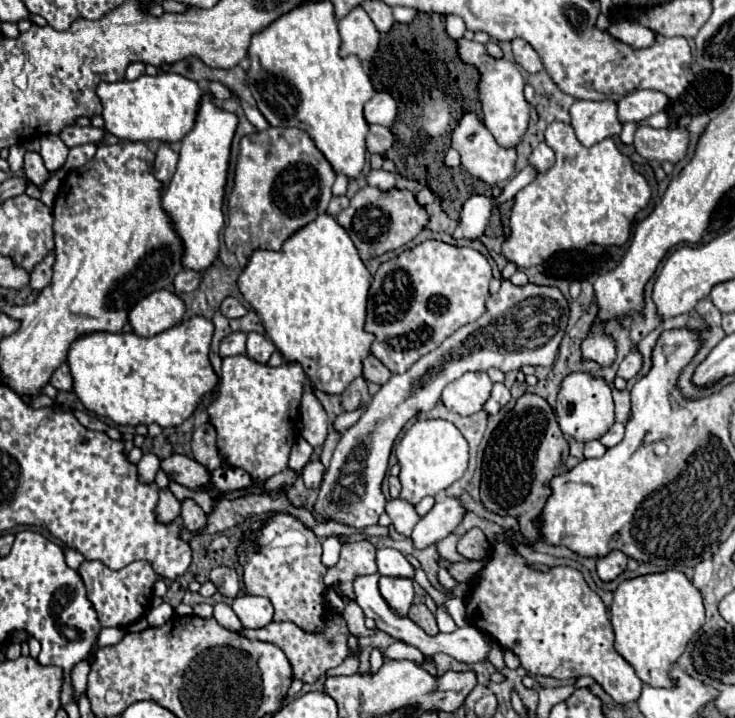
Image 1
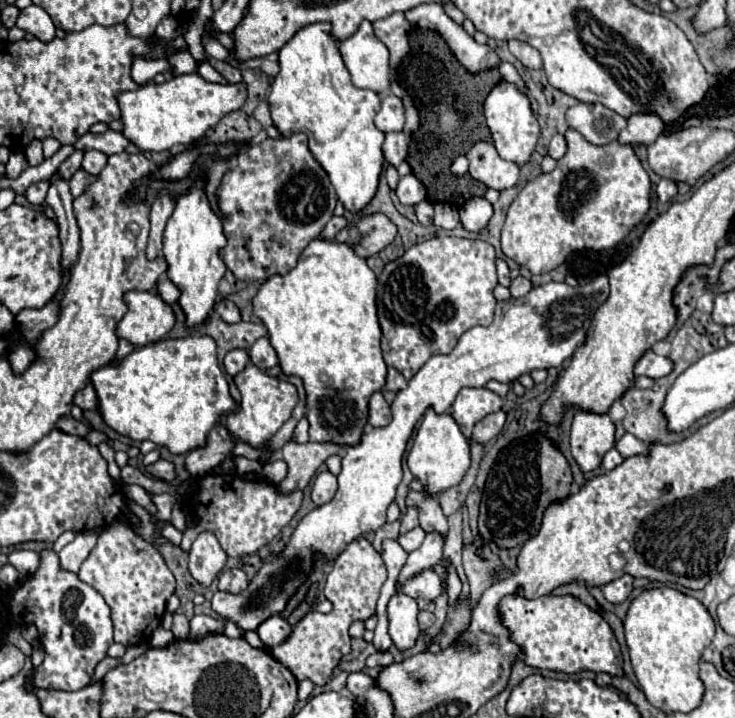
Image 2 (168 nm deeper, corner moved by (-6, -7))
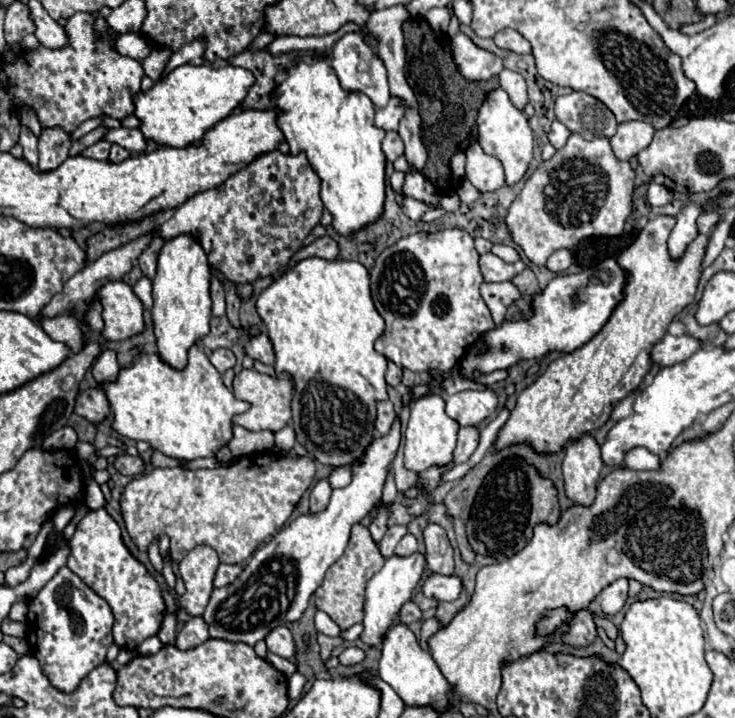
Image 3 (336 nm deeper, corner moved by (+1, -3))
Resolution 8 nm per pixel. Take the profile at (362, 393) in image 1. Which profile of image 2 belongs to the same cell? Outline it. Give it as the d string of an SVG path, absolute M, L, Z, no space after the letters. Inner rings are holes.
M376 392L370 398L370 416L368 416L368 424L378 428L378 426L386 426L390 422L390 404L384 400L384 396L380 392Z

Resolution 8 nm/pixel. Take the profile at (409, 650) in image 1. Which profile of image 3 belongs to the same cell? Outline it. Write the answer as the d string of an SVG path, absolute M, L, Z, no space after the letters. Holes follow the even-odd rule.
M345 648L341 652L341 656L339 656L339 662L341 664L359 664L359 662L363 662L363 658L365 658L363 650L359 650L359 648Z

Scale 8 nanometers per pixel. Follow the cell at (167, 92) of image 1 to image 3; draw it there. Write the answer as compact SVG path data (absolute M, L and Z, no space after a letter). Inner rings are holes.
M179 66L155 82L153 88L133 96L133 116L137 116L139 130L147 140L175 148L199 144L207 128L227 118L241 104L253 82L255 78L245 68L223 66L211 70L207 66Z

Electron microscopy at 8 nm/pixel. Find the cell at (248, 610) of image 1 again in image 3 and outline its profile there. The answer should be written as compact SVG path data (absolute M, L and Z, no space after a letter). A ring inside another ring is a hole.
M277 626L273 628L267 636L265 636L265 644L271 652L283 656L283 658L293 658L295 656L295 642L291 632L287 630L287 626Z

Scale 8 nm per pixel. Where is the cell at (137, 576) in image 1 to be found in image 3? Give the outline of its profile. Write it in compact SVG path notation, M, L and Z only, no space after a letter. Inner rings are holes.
M91 510L87 514L73 538L69 538L71 556L67 568L75 572L91 590L95 590L113 610L113 640L123 650L135 650L145 638L157 634L165 618L165 600L161 596L159 582L149 574L149 570L129 552L123 542L121 526L111 518L111 514L101 510Z

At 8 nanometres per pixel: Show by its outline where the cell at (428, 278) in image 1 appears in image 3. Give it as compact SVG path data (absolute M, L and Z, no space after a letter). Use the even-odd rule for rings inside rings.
M439 230L439 232L419 232L419 234L413 234L413 236L407 236L407 238L401 238L397 244L393 244L391 248L383 250L379 254L379 258L375 260L375 266L371 270L371 294L373 294L373 302L375 302L375 308L377 312L381 314L381 318L385 320L385 332L381 334L381 338L377 338L375 342L375 350L379 354L383 354L387 360L395 362L397 366L401 368L407 368L407 370L413 370L413 372L429 372L429 370L441 370L441 372L449 372L457 360L463 356L463 352L483 334L487 332L487 328L493 328L493 318L491 318L491 312L487 308L487 304L483 302L481 294L479 294L479 286L483 284L483 274L481 274L481 268L479 268L479 254L475 250L475 242L471 238L469 232L465 230Z

